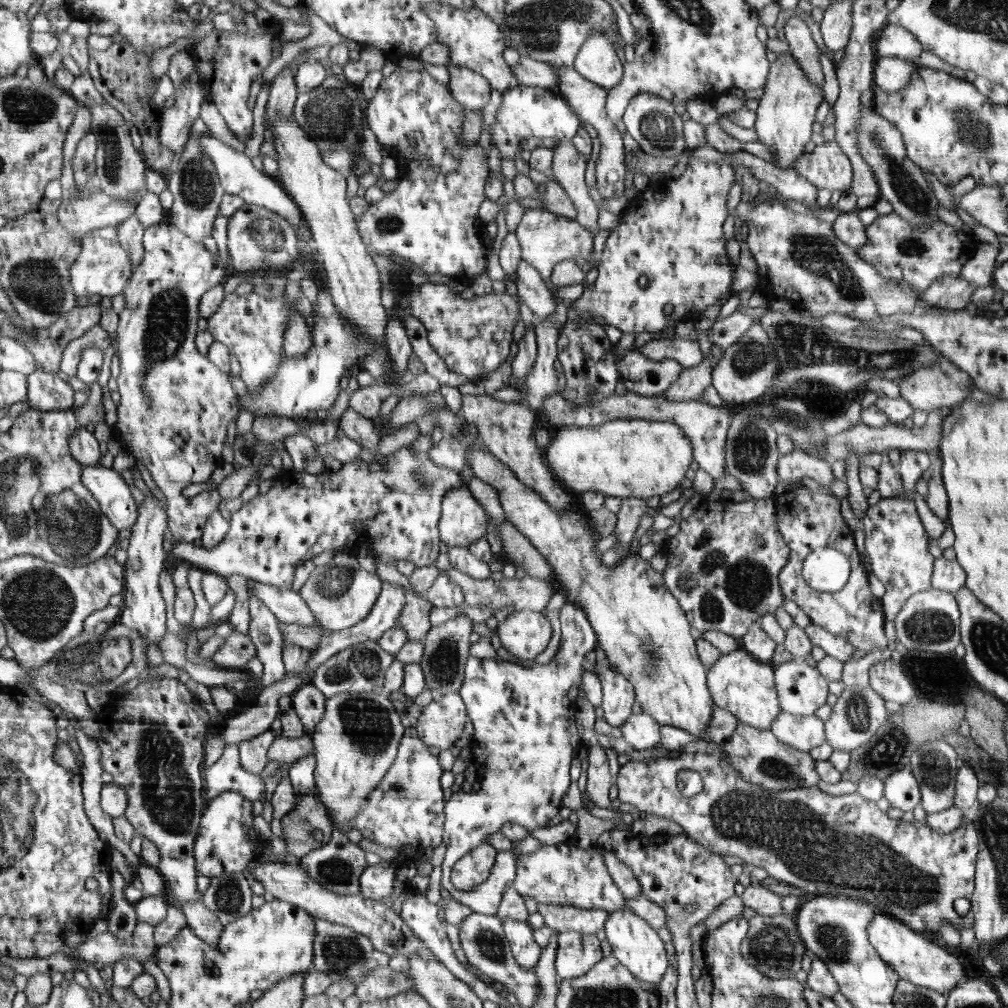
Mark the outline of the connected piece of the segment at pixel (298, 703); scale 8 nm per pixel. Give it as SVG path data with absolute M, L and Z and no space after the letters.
M312 684L303 685L292 696L293 709L299 716L306 734L311 736L314 727L322 720L327 710L327 697Z

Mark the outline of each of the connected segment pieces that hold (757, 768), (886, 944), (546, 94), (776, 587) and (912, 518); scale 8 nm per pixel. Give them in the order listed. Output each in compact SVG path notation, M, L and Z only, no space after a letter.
M738 721L734 734L718 745L726 753L728 763L737 769L740 776L750 783L761 784L764 789L785 791L811 787L820 782L816 761L810 757L810 753L786 744L770 730L754 728L753 725Z
M880 912L874 914L874 920L868 926L868 939L878 951L880 958L898 973L899 978L916 986L947 996L953 988L967 979L962 964L956 956L924 938L922 933L912 930L906 923L891 915L884 915Z
M518 86L510 88L508 92L502 94L502 104L496 112L496 124L490 129L491 144L500 152L501 160L516 159L521 150L521 140L532 143L536 143L542 138L571 140L577 136L577 131L582 126L580 118L573 112L573 108L553 90Z
M721 496L715 501L704 500L690 517L680 521L679 532L666 542L663 553L668 561L662 572L666 588L677 598L698 634L719 631L734 639L743 638L754 623L765 615L774 615L783 606L780 575L792 550L778 528L774 496L742 502Z
M900 450L900 467L899 475L904 484L904 493L898 497L889 499L880 499L877 504L870 505L868 510L864 512L862 518L862 526L865 531L865 546L866 553L870 557L871 572L878 577L878 580L886 587L886 594L881 599L882 609L884 612L885 621L894 621L900 613L903 605L910 599L910 596L925 592L931 588L933 576L934 558L928 550L928 533L920 521L920 516L916 511L914 503L914 489L916 482L922 478L924 470L930 468L930 456L926 451L920 450Z

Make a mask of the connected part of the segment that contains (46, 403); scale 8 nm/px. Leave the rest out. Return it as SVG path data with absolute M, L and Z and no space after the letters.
M36 370L28 376L27 400L30 409L40 409L42 412L52 412L70 409L73 405L74 390L66 381L58 378L57 374Z

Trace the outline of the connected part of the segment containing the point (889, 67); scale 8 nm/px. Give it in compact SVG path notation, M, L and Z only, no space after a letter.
M896 57L876 59L873 67L874 86L883 92L897 92L908 85L916 68L914 62Z

